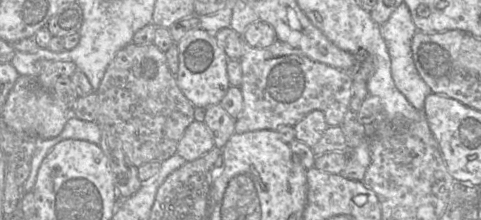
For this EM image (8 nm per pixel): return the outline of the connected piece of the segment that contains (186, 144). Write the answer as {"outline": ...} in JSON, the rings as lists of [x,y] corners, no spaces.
{"outline":[[[193,121],[178,143],[177,154],[187,162],[203,156],[215,146],[212,132],[204,122]]]}

